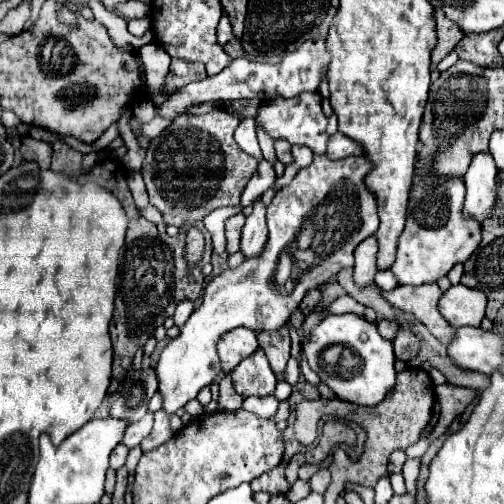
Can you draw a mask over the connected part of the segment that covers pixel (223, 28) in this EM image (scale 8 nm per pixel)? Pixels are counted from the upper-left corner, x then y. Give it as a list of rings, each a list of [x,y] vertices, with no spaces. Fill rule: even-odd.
[[[222,16],[220,24],[218,24],[218,44],[226,46],[230,40],[234,40],[234,32],[232,32],[232,26],[230,26],[228,18]]]

